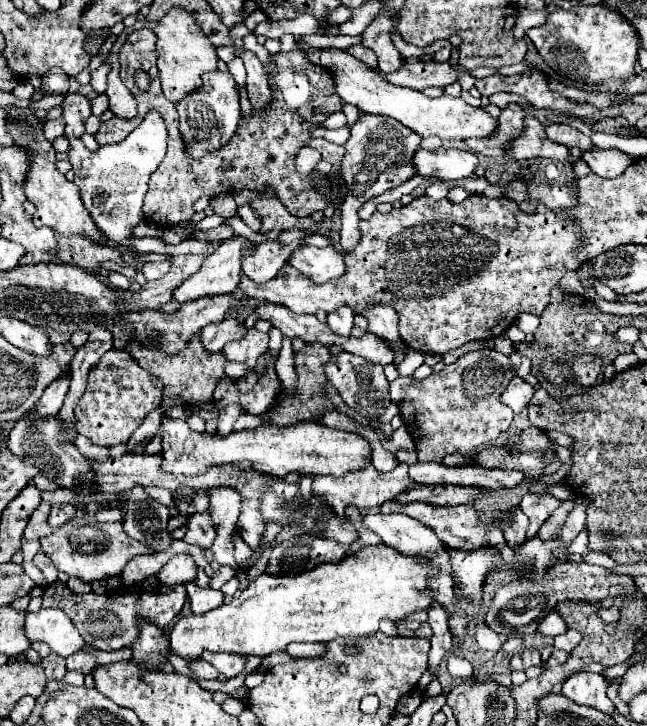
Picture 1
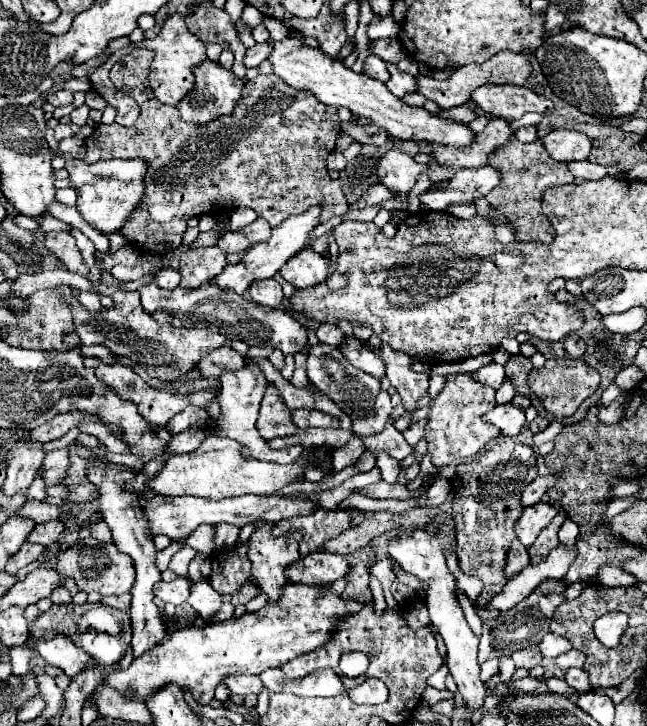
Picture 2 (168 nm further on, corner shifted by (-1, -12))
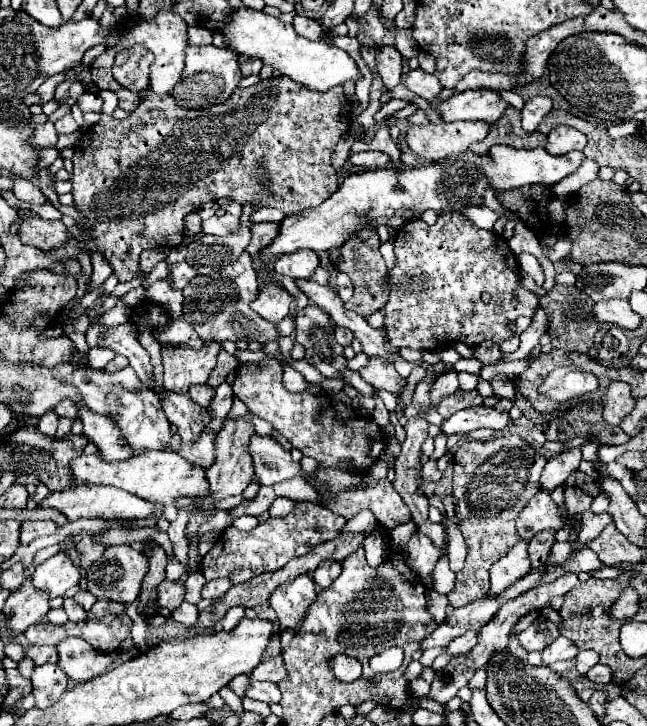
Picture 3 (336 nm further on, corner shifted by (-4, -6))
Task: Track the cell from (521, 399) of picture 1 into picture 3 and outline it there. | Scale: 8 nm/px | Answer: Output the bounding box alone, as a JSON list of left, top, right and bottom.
[441,406,513,436]

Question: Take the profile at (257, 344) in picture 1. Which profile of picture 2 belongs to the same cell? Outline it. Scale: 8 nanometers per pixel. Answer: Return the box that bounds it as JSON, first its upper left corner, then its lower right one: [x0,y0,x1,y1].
[212,364,304,464]

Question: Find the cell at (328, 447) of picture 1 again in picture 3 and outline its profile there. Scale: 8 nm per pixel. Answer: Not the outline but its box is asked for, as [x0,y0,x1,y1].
[71,450,207,522]

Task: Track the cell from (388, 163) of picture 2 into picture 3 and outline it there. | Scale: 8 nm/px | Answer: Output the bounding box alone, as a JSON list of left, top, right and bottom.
[349,150,391,168]

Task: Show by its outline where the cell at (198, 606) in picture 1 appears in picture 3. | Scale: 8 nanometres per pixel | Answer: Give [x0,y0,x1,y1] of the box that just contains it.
[201,578,231,598]

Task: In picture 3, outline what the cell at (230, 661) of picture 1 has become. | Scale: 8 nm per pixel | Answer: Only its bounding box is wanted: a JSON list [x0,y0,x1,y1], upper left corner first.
[245,680,281,702]

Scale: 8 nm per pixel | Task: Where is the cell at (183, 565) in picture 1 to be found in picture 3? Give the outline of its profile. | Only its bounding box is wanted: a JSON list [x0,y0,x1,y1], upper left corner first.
[157,580,185,612]

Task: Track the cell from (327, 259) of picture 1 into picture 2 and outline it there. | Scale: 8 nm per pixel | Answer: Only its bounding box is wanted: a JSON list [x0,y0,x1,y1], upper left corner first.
[280,248,328,288]

